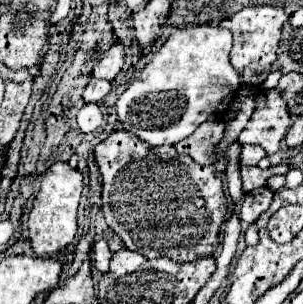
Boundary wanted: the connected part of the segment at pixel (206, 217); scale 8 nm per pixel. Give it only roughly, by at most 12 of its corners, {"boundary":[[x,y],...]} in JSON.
{"boundary":[[243,86],[215,164],[125,130],[95,146],[103,214],[129,250],[217,250],[227,148],[255,110]]}

